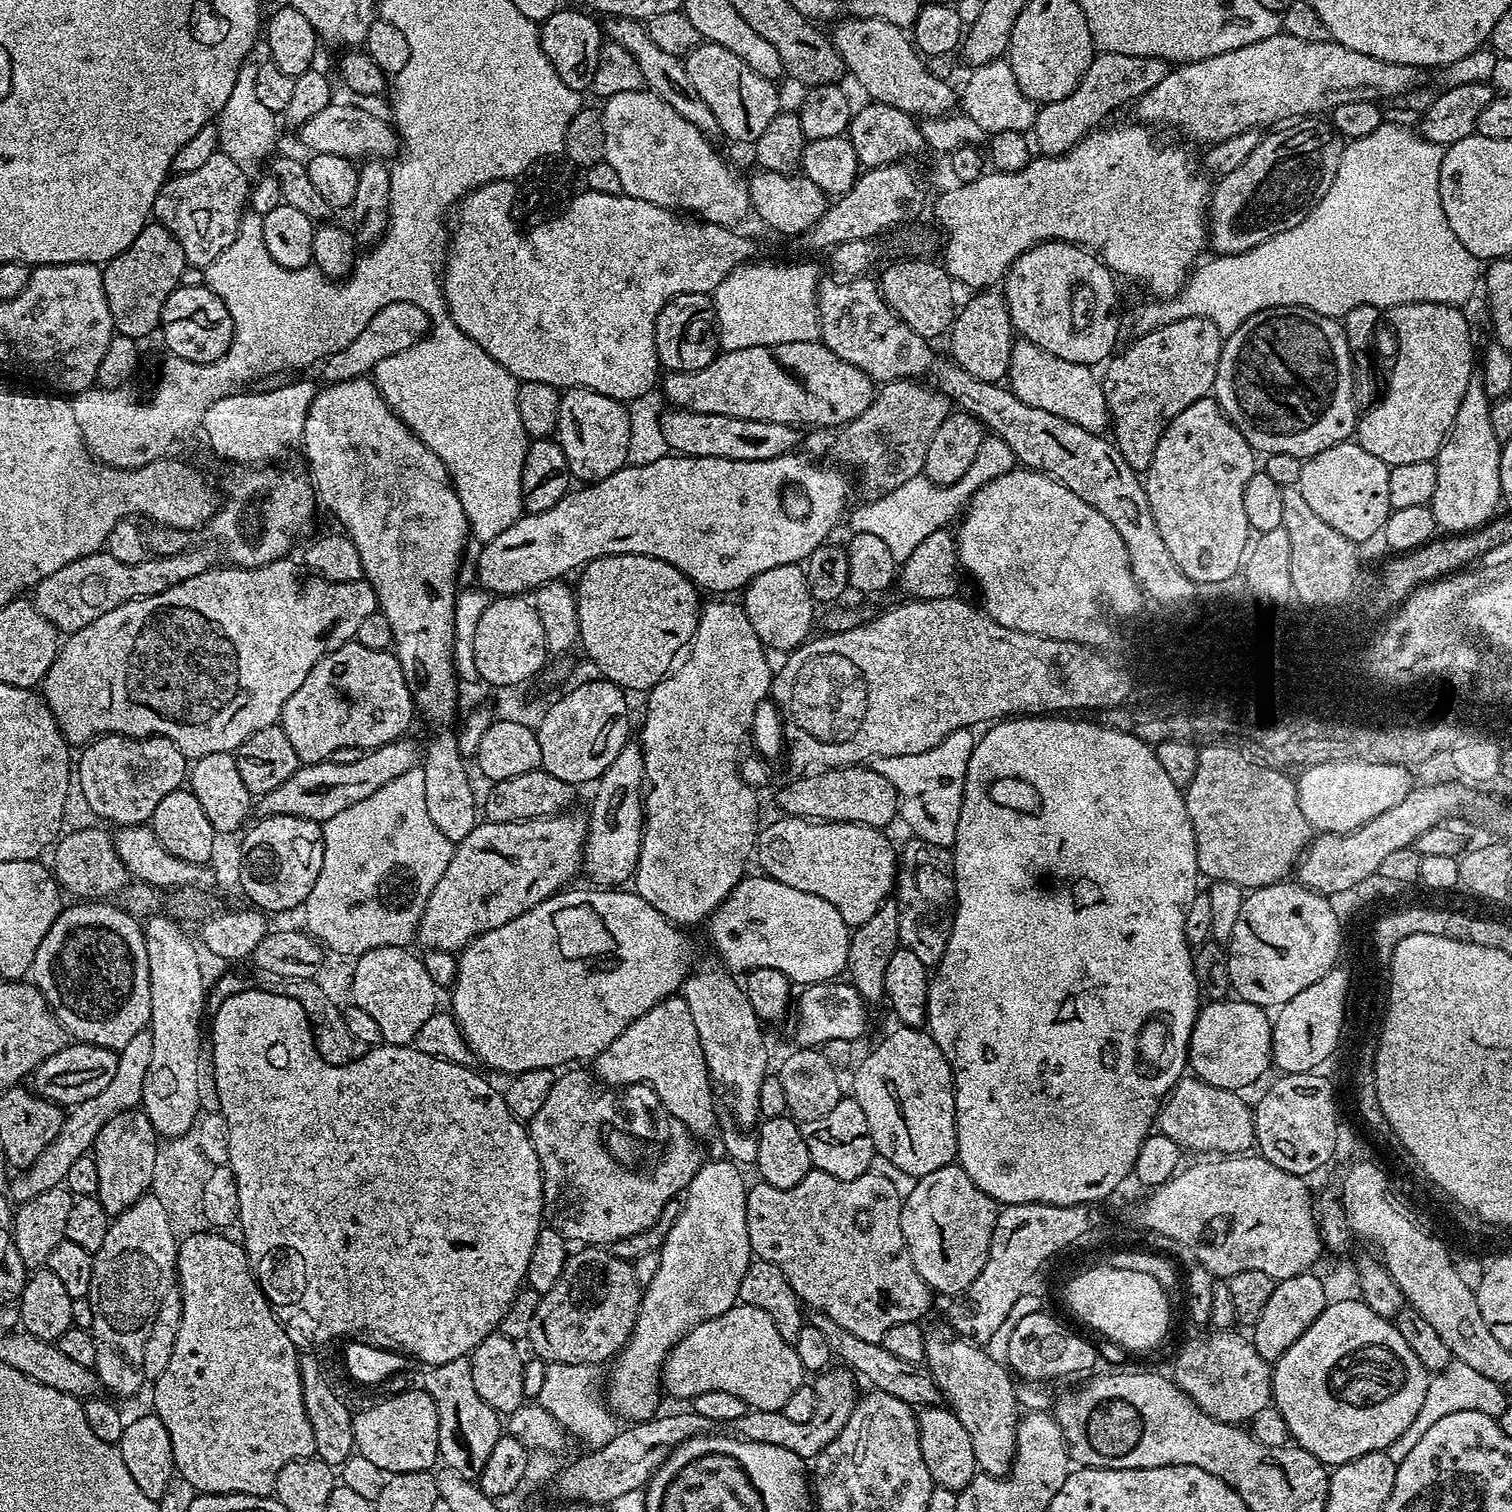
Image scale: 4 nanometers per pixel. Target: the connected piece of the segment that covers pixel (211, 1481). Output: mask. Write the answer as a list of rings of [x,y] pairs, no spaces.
[[[216,1230],[195,1232],[192,1236],[185,1236],[179,1241],[176,1254],[176,1275],[178,1277],[178,1291],[182,1298],[182,1322],[178,1326],[178,1338],[174,1338],[174,1354],[170,1354],[170,1363],[166,1370],[154,1381],[156,1388],[152,1392],[154,1415],[166,1426],[170,1434],[170,1446],[176,1463],[175,1471],[186,1482],[196,1487],[200,1494],[250,1494],[251,1496],[266,1496],[275,1489],[278,1470],[286,1466],[291,1460],[307,1460],[316,1456],[314,1446],[314,1430],[310,1430],[310,1418],[306,1418],[306,1406],[302,1394],[300,1381],[300,1356],[296,1345],[290,1342],[286,1330],[276,1319],[275,1311],[264,1291],[256,1282],[255,1275],[248,1262],[248,1254],[243,1243],[234,1241],[228,1234],[221,1234]]]

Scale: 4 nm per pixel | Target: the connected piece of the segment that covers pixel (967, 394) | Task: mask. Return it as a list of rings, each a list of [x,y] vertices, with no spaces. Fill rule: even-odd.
[[[947,363],[941,366],[940,377],[934,380],[935,387],[951,397],[963,411],[971,412],[995,435],[1001,436],[1010,446],[1010,450],[1015,454],[1017,461],[1025,469],[1033,472],[1044,472],[1047,476],[1054,477],[1057,482],[1065,484],[1074,494],[1078,494],[1078,498],[1082,498],[1082,502],[1086,502],[1090,506],[1102,508],[1102,504],[1104,504],[1104,508],[1114,506],[1114,510],[1116,510],[1118,504],[1126,506],[1128,500],[1132,500],[1134,504],[1142,502],[1142,493],[1146,490],[1138,490],[1138,486],[1142,483],[1141,477],[1138,475],[1137,469],[1131,468],[1126,462],[1126,458],[1111,439],[1103,440],[1105,438],[1103,435],[1086,430],[1066,418],[1058,418],[1058,414],[1050,414],[1046,410],[1026,406],[1007,387],[1001,386],[999,383],[982,382],[970,375],[959,364]]]

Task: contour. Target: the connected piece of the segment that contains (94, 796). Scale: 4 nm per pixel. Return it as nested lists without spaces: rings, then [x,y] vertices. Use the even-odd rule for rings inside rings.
[[[109,734],[97,736],[90,744],[83,745],[78,760],[78,772],[80,768],[80,792],[88,803],[88,808],[96,816],[104,820],[113,820],[113,825],[148,824],[152,819],[154,810],[158,810],[158,802],[166,798],[175,788],[185,783],[190,772],[190,764],[184,751],[172,740],[164,736],[146,736],[137,738],[134,736],[118,736]]]

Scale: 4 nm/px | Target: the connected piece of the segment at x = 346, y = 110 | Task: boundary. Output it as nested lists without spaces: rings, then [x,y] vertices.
[[[327,104],[314,118],[299,125],[300,140],[309,148],[309,153],[338,154],[349,158],[388,158],[398,148],[398,132],[391,123],[380,116],[367,112],[364,108],[355,108],[352,104]]]

